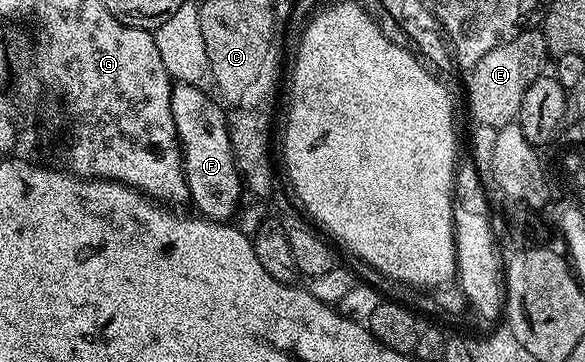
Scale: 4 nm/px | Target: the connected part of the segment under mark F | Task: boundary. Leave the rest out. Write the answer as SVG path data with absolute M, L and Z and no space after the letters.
M173 84L174 127L182 146L184 177L188 180L191 204L196 204L195 212L209 221L227 222L237 216L242 205L242 174L238 168L236 152L232 150L225 110L220 110L221 102L215 96L212 98L208 95L196 86Z

